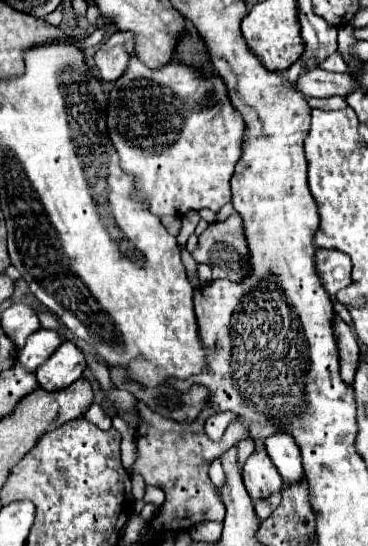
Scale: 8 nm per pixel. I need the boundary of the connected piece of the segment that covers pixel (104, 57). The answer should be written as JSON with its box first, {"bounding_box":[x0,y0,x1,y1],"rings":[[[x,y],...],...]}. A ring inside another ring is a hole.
{"bounding_box":[95,32,135,82],"rings":[[[115,32],[103,48],[95,54],[95,64],[99,78],[103,82],[115,82],[129,64],[129,58],[135,54],[135,38],[129,32]]]}

